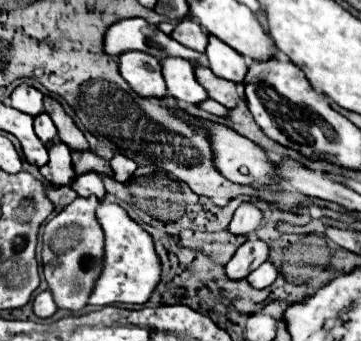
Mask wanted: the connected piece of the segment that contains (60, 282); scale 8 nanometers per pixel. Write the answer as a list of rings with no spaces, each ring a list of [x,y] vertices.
[[[76,197],[68,207],[54,215],[44,231],[44,277],[48,289],[60,309],[80,311],[88,305],[88,297],[96,281],[100,279],[100,269],[104,263],[104,231],[96,221],[96,207],[100,199],[96,197]]]

